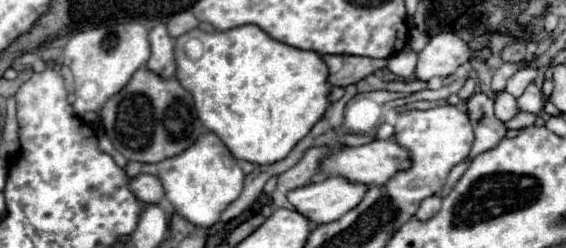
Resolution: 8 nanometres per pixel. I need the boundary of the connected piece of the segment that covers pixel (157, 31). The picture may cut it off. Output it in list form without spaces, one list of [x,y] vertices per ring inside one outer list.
[[[163,24],[155,26],[149,32],[149,48],[151,56],[147,62],[147,68],[161,76],[161,78],[173,78],[175,76],[175,62],[173,62],[173,38],[167,34],[167,28]]]

